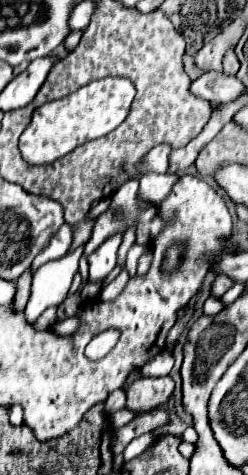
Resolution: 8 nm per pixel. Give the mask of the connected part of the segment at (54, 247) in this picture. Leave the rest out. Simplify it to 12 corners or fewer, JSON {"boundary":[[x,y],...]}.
{"boundary":[[65,224],[51,238],[41,254],[35,256],[31,274],[37,266],[61,258],[73,244],[75,228]]}

